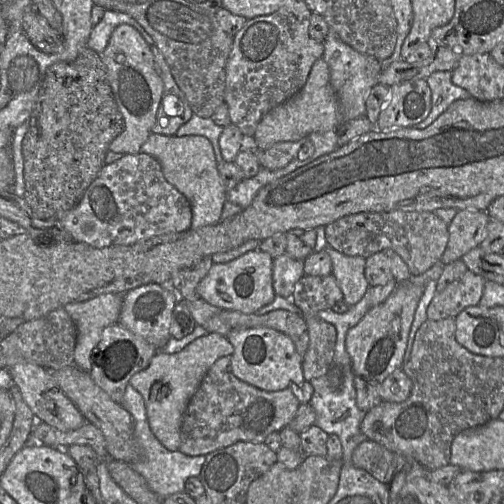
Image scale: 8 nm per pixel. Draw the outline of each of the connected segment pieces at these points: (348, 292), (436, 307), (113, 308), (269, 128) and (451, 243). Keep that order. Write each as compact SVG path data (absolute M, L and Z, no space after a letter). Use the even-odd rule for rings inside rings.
M329 245L324 249L331 257L332 273L343 293L343 301L351 306L356 304L369 287L365 275L365 261L362 256L344 255Z
M467 270L433 297L427 308L428 319L455 318L467 307L478 305L486 281L483 276Z
M108 293L63 307L77 328L74 350L76 367L90 372L93 350L100 342L103 330L118 323L122 305L123 294Z
M323 58L312 66L303 88L282 104L271 109L260 120L254 138L260 150L278 142L298 141L311 133L337 130L340 125L339 104L330 81L330 72Z
M463 209L457 211L448 225L449 239L442 255L441 262L450 264L469 252L479 247L486 237L487 224L490 216L486 211Z

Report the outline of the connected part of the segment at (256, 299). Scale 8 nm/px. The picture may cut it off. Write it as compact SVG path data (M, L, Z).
M257 249L225 263L213 263L208 274L198 284L197 293L207 303L221 310L256 314L276 296L273 288L273 260L269 253Z

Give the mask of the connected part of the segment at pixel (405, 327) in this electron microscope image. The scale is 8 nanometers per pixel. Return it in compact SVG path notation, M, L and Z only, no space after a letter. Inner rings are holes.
M403 281L382 303L374 306L346 335L345 345L352 362L356 403L367 412L382 400L380 387L384 379L404 364L408 338L418 303L425 286L412 281Z

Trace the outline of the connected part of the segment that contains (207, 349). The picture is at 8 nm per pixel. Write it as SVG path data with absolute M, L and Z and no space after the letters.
M210 332L180 352L168 354L158 351L146 369L131 377L129 383L144 399L151 431L167 450L179 451L184 413L204 376L219 358L232 356L233 353L234 346L227 337Z

